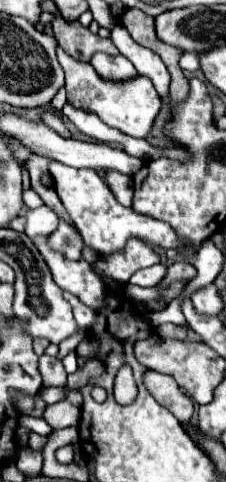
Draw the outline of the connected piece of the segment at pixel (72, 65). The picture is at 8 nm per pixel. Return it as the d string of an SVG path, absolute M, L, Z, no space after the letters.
M59 49L59 63L65 71L65 89L67 89L67 103L71 103L77 109L93 111L97 113L107 125L117 127L119 131L131 135L131 137L147 137L151 131L151 125L161 109L161 97L155 91L153 83L147 77L135 77L127 83L107 83L95 75L95 69L89 63L79 63L71 59L67 53Z

